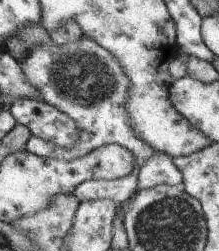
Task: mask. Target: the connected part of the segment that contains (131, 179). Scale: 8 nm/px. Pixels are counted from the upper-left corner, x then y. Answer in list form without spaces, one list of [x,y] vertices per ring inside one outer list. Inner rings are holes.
[[[83,35],[79,41],[67,42],[63,46],[35,45],[33,49],[27,50],[19,65],[27,81],[39,89],[41,100],[57,107],[61,113],[73,119],[79,131],[79,137],[73,149],[61,149],[55,143],[33,135],[26,145],[26,151],[42,158],[66,161],[81,159],[95,149],[109,144],[123,147],[135,157],[135,165],[129,175],[111,180],[85,179],[80,185],[77,185],[73,193],[80,203],[93,199],[111,199],[113,203],[124,206],[135,191],[140,189],[138,172],[143,161],[158,151],[145,145],[141,139],[137,139],[135,131],[129,125],[129,113],[125,111],[125,99],[129,98],[131,82],[125,75],[125,71],[121,69],[121,65],[117,63],[117,57],[113,57],[99,43]]]

